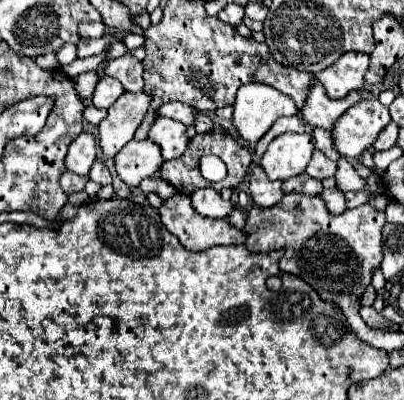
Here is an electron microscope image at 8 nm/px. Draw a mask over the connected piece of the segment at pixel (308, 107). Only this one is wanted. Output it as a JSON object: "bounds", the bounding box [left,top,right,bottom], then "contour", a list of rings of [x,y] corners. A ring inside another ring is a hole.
{"bounds":[301,80,363,130],"contour":[[[315,80],[309,90],[309,96],[305,100],[305,106],[301,110],[301,116],[311,126],[333,130],[337,118],[341,118],[361,98],[363,96],[359,92],[349,92],[349,96],[333,102],[333,100],[329,100],[329,96],[325,96],[325,88]]]}

